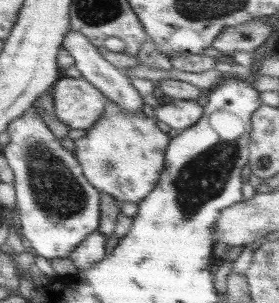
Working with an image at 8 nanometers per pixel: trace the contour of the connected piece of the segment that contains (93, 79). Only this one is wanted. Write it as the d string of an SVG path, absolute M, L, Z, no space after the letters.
M70 30L68 33L62 47L74 57L81 76L100 89L120 110L130 114L143 110L144 101L136 91L137 88L125 76L124 70L104 60L97 47L90 45L81 32Z

